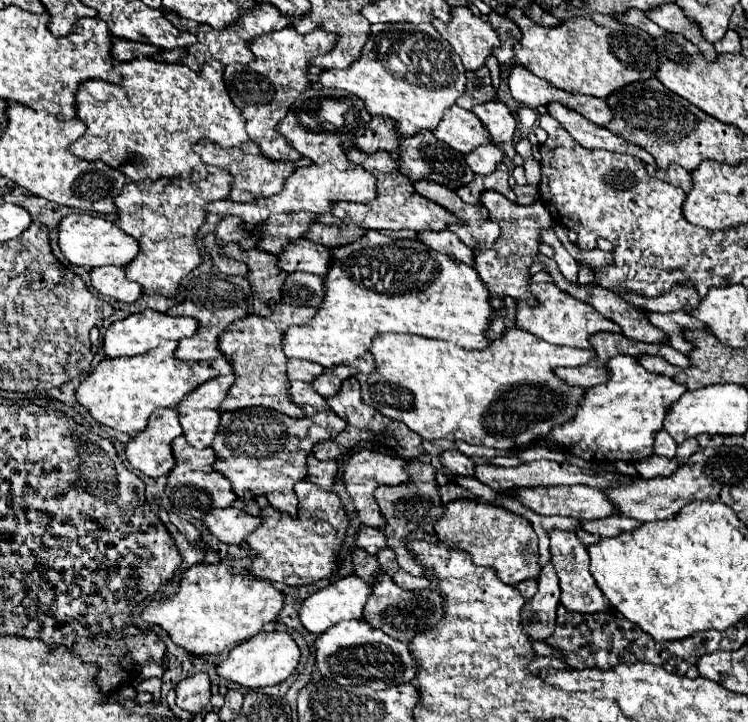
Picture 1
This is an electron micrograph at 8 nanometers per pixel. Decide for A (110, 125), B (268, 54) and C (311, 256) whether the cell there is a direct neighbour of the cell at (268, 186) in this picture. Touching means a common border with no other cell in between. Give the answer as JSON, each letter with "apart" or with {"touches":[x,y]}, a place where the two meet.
{"A":{"touches":[215,146]},"B":{"touches":[271,157]},"C":"apart"}

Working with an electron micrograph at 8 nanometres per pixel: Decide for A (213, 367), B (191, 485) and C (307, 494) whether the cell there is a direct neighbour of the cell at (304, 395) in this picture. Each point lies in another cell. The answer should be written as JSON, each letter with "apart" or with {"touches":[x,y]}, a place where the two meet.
{"A":"apart","B":"apart","C":"apart"}

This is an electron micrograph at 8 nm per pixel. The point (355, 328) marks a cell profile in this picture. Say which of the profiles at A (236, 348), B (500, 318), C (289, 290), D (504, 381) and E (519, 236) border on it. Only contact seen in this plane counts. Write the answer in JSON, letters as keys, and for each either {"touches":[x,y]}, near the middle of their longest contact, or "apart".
{"A":{"touches":[282,346]},"B":{"touches":[489,326]},"C":{"touches":[325,293]},"D":{"touches":[431,338]},"E":{"touches":[483,281]}}

